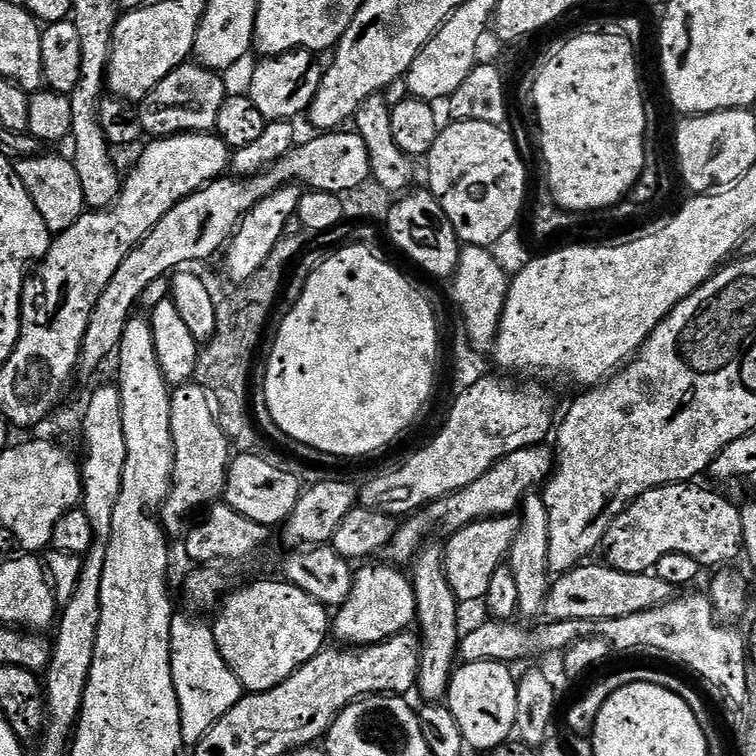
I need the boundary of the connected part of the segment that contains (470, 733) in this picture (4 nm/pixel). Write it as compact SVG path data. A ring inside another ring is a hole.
M493 660L461 663L453 671L446 703L454 718L458 718L458 730L462 730L462 738L469 749L499 748L513 735L516 726L514 714L518 710L518 680L515 675L512 677L512 671L509 665Z

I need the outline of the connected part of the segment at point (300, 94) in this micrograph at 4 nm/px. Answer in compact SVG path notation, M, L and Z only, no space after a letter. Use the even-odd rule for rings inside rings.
M295 48L292 52L283 52L280 56L266 56L252 72L248 80L246 94L258 111L264 115L265 121L295 121L295 116L303 117L308 107L314 102L314 94L318 94L320 80L324 77L324 68L319 64L317 53L307 48Z

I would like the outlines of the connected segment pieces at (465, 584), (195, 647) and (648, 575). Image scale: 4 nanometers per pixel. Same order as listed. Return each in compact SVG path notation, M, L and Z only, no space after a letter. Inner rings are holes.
M490 516L475 520L470 526L451 533L444 548L446 578L454 590L457 601L483 601L486 590L490 590L490 578L507 561L508 552L516 537L517 521L512 516Z
M180 614L173 615L170 646L174 694L178 694L178 710L182 718L182 738L185 745L194 746L208 733L210 726L214 726L214 722L218 722L218 718L230 710L230 706L239 702L242 689L234 670L226 666L207 623L199 624Z
M585 562L569 572L559 573L551 581L548 597L544 603L544 612L548 620L605 620L606 618L626 618L630 614L638 614L642 610L650 610L668 603L673 599L674 590L670 582L662 582L652 572L639 572L638 574L626 574L617 568L608 567L607 563L592 564Z

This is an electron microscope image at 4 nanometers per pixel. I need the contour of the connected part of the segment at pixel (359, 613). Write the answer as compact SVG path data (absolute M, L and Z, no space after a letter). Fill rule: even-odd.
M364 562L355 569L352 578L350 598L335 609L330 620L330 632L337 636L339 643L344 646L359 646L361 644L377 644L386 638L394 638L399 632L407 632L416 624L416 595L412 589L409 573L403 567L391 562Z

